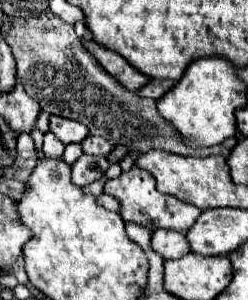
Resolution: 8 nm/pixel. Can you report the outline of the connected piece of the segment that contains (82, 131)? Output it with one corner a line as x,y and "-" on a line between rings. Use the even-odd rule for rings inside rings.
50,116
50,132
56,134
64,144
82,142
88,136
88,128
84,124
62,116

